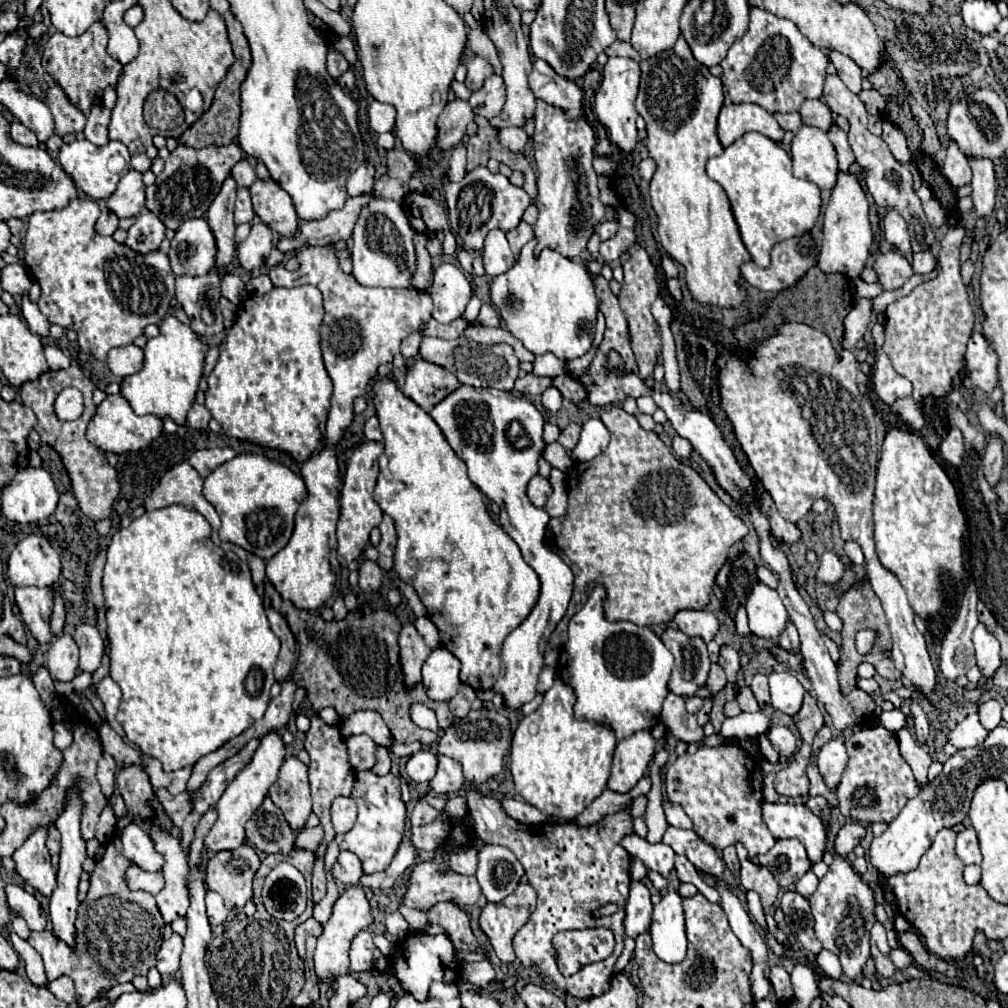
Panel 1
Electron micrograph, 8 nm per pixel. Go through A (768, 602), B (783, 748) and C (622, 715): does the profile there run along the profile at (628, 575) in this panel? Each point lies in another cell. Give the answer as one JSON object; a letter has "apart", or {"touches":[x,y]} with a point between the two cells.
{"A":"apart","B":"apart","C":{"touches":[603,614]}}

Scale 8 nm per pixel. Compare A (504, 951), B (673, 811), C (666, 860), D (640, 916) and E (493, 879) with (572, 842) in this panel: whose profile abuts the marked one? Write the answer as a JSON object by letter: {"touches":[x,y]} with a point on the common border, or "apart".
{"A":{"touches":[527,920]},"B":"apart","C":{"touches":[623,846]},"D":{"touches":[625,909]},"E":{"touches":[512,852]}}

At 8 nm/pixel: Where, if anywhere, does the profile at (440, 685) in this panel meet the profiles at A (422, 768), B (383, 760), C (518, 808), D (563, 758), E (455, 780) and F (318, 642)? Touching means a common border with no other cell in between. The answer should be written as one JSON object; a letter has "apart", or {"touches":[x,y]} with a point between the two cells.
{"A":"apart","B":"apart","C":"apart","D":"apart","E":"apart","F":{"touches":[428,695]}}

